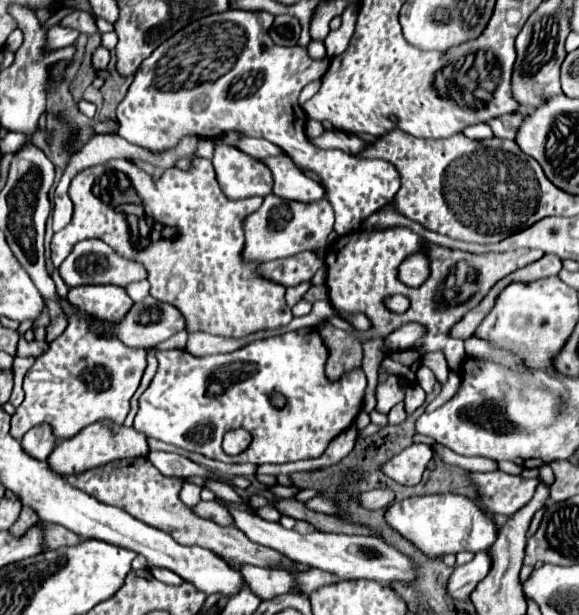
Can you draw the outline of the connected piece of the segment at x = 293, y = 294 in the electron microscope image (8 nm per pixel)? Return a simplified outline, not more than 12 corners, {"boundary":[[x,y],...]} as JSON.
{"boundary":[[310,282],[286,290],[286,304],[292,308],[300,302]]}

